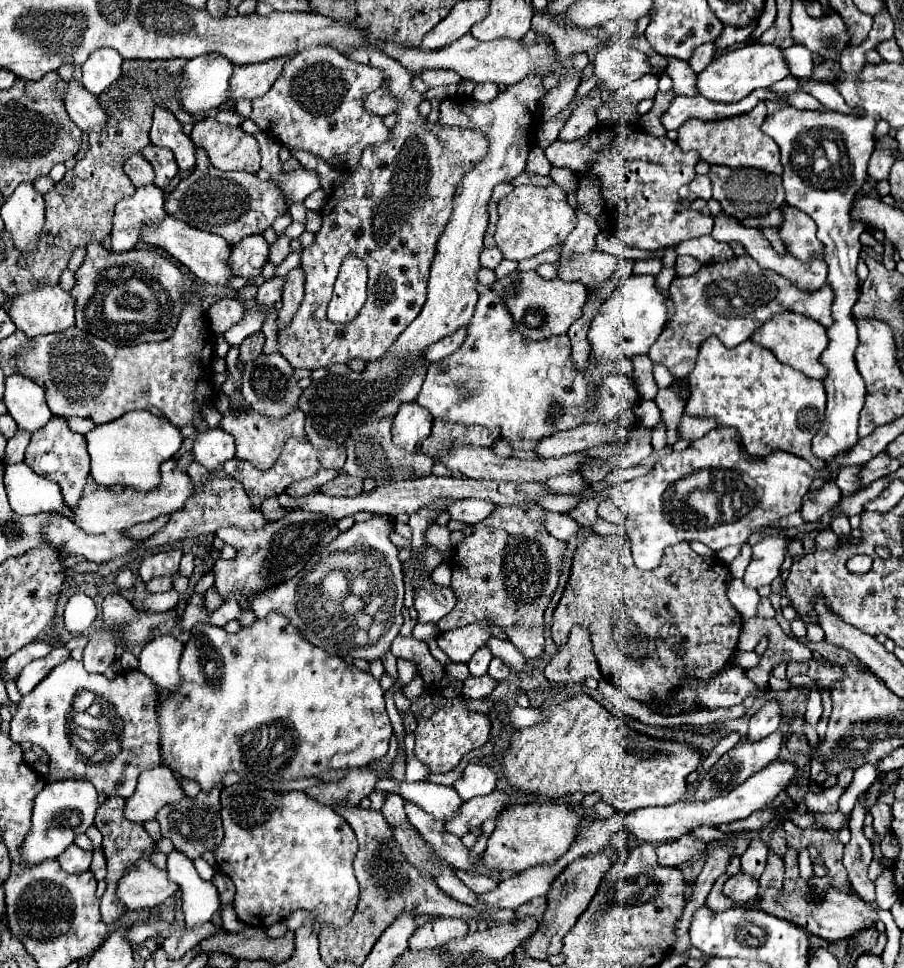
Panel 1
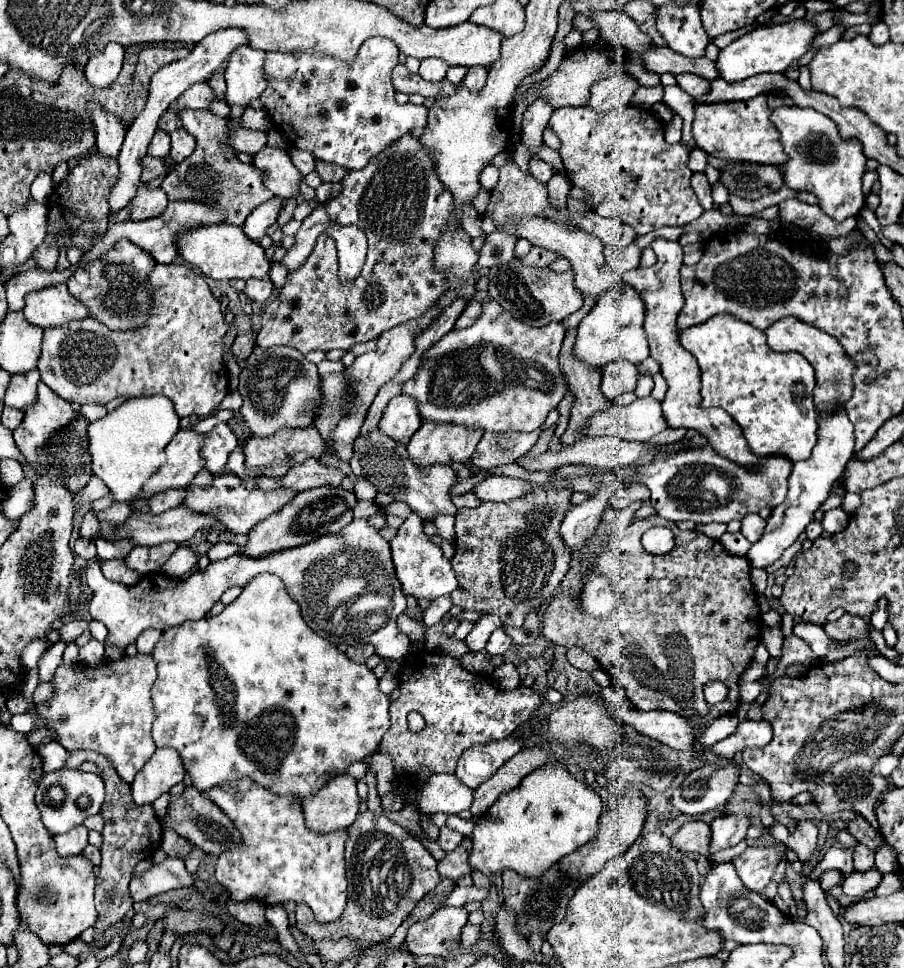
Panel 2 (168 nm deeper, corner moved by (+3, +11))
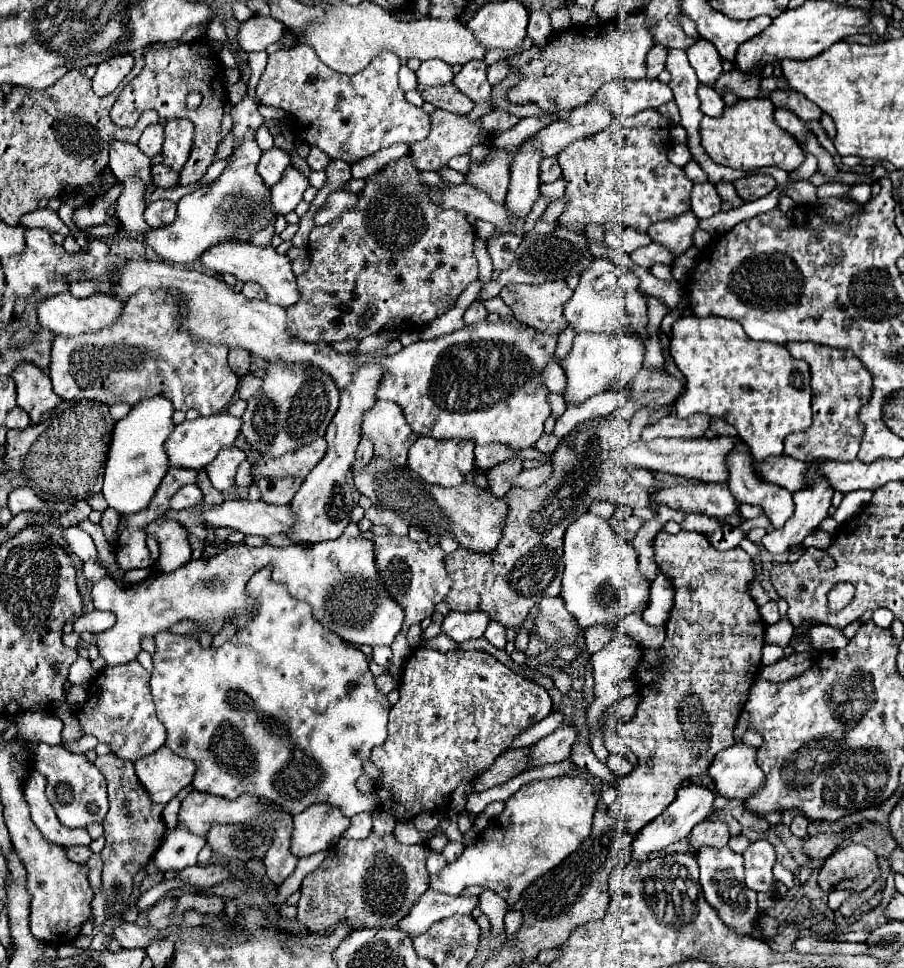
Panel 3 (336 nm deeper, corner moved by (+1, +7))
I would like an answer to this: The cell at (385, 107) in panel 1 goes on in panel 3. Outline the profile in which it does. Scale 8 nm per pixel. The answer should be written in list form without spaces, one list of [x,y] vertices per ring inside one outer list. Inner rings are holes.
[[[446,84],[446,86],[438,86],[438,88],[420,88],[424,100],[432,102],[436,108],[454,112],[454,114],[468,114],[474,108],[474,102],[462,94],[454,84]]]

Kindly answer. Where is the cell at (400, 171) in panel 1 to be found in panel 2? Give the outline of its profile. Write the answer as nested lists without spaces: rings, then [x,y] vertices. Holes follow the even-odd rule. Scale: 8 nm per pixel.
[[[404,134],[380,154],[376,154],[370,164],[362,170],[350,170],[342,178],[342,190],[338,196],[328,200],[326,210],[332,222],[344,226],[354,224],[364,230],[368,238],[368,256],[364,272],[356,278],[352,288],[340,288],[336,280],[336,242],[330,234],[322,232],[316,240],[316,246],[302,268],[288,274],[284,288],[278,292],[278,298],[266,306],[262,314],[262,328],[256,336],[256,344],[262,348],[270,346],[290,346],[302,354],[312,350],[350,350],[350,346],[360,342],[376,340],[388,328],[420,316],[436,296],[440,296],[440,276],[432,272],[432,244],[440,234],[440,228],[448,224],[448,212],[452,212],[452,194],[440,184],[440,178],[434,168],[432,154],[422,146],[420,138]]]

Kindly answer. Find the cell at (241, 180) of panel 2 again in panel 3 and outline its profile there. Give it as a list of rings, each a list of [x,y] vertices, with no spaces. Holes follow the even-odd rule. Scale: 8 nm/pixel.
[[[198,38],[194,42],[200,44],[180,44],[180,46],[166,46],[160,50],[150,50],[146,58],[146,66],[136,76],[128,86],[122,88],[118,94],[118,100],[114,102],[110,110],[110,120],[118,126],[134,126],[140,118],[140,114],[148,108],[156,110],[160,118],[170,120],[170,118],[188,118],[194,122],[194,142],[192,142],[192,152],[188,162],[184,164],[180,172],[180,184],[196,184],[206,168],[214,162],[214,154],[220,142],[220,120],[222,120],[222,108],[226,104],[226,92],[224,92],[224,66],[220,60],[212,60],[218,56],[218,50],[212,48],[208,38]],[[188,92],[200,92],[204,96],[202,104],[194,110],[186,108],[186,94]]]

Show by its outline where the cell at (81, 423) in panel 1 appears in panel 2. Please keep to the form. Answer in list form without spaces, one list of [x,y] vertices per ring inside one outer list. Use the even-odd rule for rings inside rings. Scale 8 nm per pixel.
[[[84,404],[84,406],[80,406],[80,414],[82,414],[88,422],[94,422],[94,420],[106,416],[106,412],[108,412],[108,408],[106,408],[106,406],[98,406],[98,404]]]

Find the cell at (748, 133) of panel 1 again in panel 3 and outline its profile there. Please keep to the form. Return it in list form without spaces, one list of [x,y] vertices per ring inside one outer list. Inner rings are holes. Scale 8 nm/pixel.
[[[754,98],[740,100],[736,106],[726,106],[724,116],[720,118],[704,116],[700,122],[702,146],[714,162],[732,170],[748,172],[756,168],[776,166],[786,172],[794,172],[804,162],[804,152],[788,132],[782,132],[774,124],[772,112],[772,102],[768,98]]]

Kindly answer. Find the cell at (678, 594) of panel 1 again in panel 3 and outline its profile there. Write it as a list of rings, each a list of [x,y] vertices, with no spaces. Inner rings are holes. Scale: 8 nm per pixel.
[[[682,530],[678,534],[658,532],[654,538],[654,550],[656,564],[672,580],[676,598],[666,624],[662,650],[644,650],[642,660],[634,670],[634,678],[640,684],[638,694],[642,696],[636,716],[630,724],[620,726],[618,730],[618,736],[640,762],[634,772],[622,780],[622,796],[618,796],[610,810],[626,824],[632,836],[636,836],[644,824],[660,816],[662,810],[674,802],[676,792],[684,782],[704,774],[714,756],[734,744],[732,732],[738,714],[748,700],[748,690],[756,678],[764,646],[764,622],[746,588],[754,576],[752,562],[742,548],[720,552],[706,540],[704,534]]]

